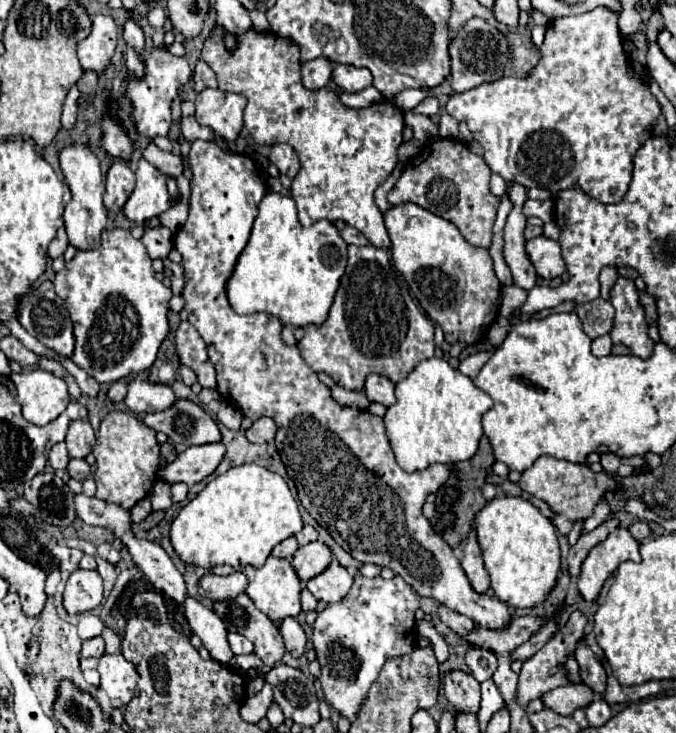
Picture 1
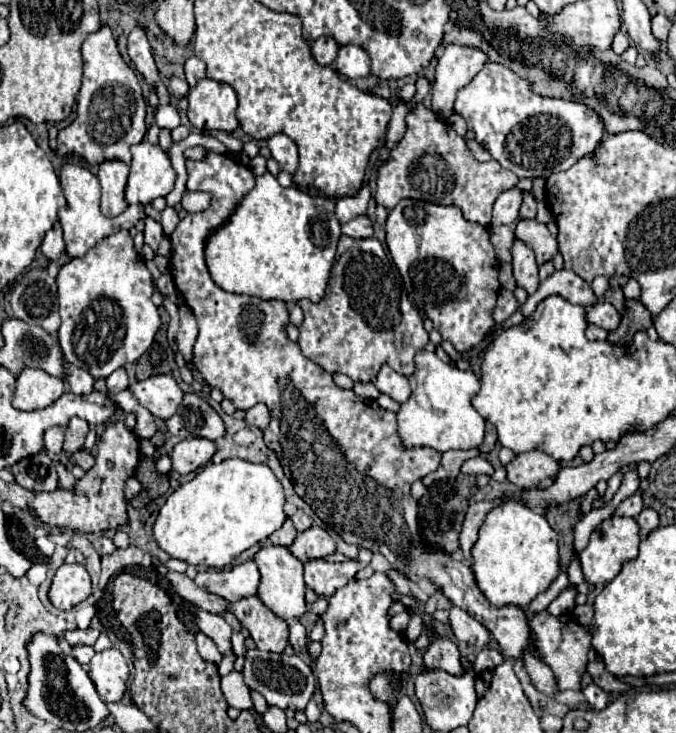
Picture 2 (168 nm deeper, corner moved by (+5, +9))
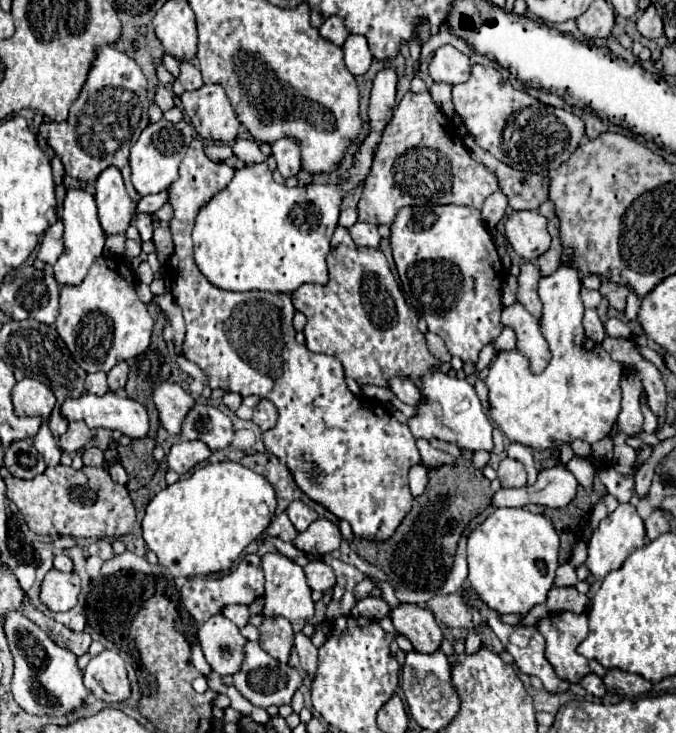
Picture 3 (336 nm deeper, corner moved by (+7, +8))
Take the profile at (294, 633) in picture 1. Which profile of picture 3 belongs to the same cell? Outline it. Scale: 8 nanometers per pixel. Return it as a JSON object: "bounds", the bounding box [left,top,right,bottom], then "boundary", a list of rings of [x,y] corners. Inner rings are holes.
{"bounds":[294,631,318,679],"boundary":[[[296,631],[294,645],[296,645],[296,649],[298,649],[302,669],[308,673],[310,679],[314,679],[314,675],[316,675],[316,667],[318,667],[318,649],[312,645],[310,637],[302,635],[302,631]]]}

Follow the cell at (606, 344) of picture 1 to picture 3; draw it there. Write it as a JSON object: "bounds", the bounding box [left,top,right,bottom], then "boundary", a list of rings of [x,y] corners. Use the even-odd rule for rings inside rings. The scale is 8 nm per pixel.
{"bounds":[584,309,606,343],"boundary":[[[586,309],[586,313],[584,313],[584,331],[586,331],[586,337],[592,339],[594,343],[602,343],[602,339],[606,337],[596,309]]]}

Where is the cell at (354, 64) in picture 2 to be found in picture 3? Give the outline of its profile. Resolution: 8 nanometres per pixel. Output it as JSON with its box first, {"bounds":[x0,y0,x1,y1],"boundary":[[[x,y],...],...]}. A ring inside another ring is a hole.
{"bounds":[344,35,372,75],"boundary":[[[348,35],[344,49],[344,61],[352,75],[364,75],[372,63],[372,53],[364,35]]]}

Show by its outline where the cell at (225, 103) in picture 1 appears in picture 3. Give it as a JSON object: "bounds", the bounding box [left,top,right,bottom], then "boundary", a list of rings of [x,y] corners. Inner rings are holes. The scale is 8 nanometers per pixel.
{"bounds":[180,85,240,145],"boundary":[[[202,85],[196,91],[180,95],[182,109],[200,137],[232,145],[238,137],[240,121],[224,93],[222,85]]]}

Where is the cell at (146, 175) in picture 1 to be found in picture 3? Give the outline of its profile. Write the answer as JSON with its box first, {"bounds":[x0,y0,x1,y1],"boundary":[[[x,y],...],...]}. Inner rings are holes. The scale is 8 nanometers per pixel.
{"bounds":[130,119,194,195],"boundary":[[[160,119],[158,123],[150,123],[142,131],[136,145],[130,149],[132,185],[136,187],[136,191],[140,195],[152,195],[152,193],[160,193],[160,191],[168,189],[178,177],[178,165],[180,165],[184,153],[188,151],[188,145],[192,139],[194,139],[194,129],[184,119],[180,123],[170,123],[164,119]]]}

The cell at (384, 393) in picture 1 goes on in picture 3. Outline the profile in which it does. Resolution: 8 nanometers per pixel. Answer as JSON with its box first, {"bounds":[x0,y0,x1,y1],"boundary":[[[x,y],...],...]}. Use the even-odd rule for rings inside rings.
{"bounds":[390,377,420,405],"boundary":[[[394,377],[390,381],[390,391],[404,401],[406,405],[416,405],[416,401],[420,401],[420,389],[414,385],[412,379],[406,377]]]}

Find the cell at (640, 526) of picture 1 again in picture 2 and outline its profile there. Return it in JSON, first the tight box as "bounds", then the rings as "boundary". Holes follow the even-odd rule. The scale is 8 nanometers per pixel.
{"bounds":[636,508,660,538],"boundary":[[[650,508],[642,510],[642,512],[638,514],[636,522],[638,522],[638,526],[640,526],[640,538],[646,538],[652,530],[656,530],[656,528],[660,526],[658,512],[656,512],[656,510],[650,510]]]}

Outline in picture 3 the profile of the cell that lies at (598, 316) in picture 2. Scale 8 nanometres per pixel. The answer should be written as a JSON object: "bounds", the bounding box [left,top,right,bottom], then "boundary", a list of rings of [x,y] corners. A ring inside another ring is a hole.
{"bounds":[604,317,632,339],"boundary":[[[614,317],[614,319],[608,319],[606,323],[604,323],[604,329],[606,329],[606,335],[610,335],[610,337],[622,337],[622,339],[632,339],[632,327],[626,323],[626,321],[622,321],[622,319],[618,319],[618,317]]]}

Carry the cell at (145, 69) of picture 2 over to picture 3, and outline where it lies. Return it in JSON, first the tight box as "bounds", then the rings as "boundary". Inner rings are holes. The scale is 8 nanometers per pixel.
{"bounds":[154,87,176,111],"boundary":[[[158,87],[154,101],[158,103],[158,107],[160,107],[162,111],[168,111],[168,109],[172,109],[172,107],[176,105],[176,103],[174,103],[174,95],[172,95],[170,91],[166,91],[164,87]]]}

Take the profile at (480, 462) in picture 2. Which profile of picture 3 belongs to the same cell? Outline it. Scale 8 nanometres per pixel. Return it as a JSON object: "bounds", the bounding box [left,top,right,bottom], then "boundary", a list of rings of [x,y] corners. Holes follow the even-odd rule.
{"bounds":[416,441,456,469],"boundary":[[[416,441],[416,447],[420,449],[420,457],[422,457],[422,465],[428,467],[428,469],[434,469],[434,467],[440,467],[440,465],[454,465],[456,459],[440,449],[434,449],[428,441]]]}

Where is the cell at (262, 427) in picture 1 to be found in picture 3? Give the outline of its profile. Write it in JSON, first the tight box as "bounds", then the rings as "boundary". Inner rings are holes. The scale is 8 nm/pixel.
{"bounds":[252,399,278,431],"boundary":[[[262,399],[256,407],[254,407],[254,417],[252,421],[262,429],[262,431],[268,431],[276,425],[278,421],[278,413],[276,413],[276,407],[272,405],[272,401],[268,399]]]}

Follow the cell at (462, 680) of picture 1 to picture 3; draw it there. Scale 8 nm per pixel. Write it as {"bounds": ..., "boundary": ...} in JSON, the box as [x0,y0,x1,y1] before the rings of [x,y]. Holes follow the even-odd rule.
{"bounds":[388,603,442,653],"boundary":[[[400,603],[390,609],[388,617],[392,619],[396,633],[406,635],[416,651],[434,653],[440,647],[442,629],[436,625],[432,611],[422,609],[420,605]]]}

